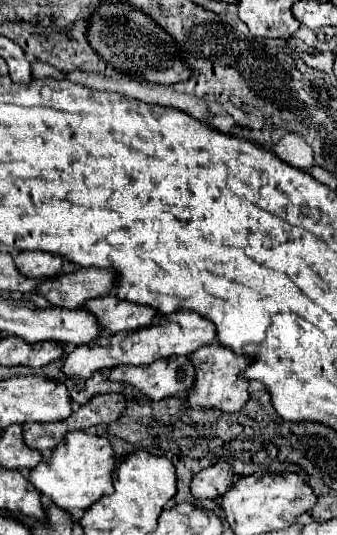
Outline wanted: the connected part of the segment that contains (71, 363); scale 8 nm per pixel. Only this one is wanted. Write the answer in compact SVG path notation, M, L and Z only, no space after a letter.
M176 311L174 319L166 319L166 325L154 323L130 333L102 333L96 341L90 341L86 345L78 345L70 355L64 357L62 361L62 373L70 379L88 379L92 373L102 371L102 369L112 369L116 365L146 365L156 359L172 357L172 355L188 355L190 351L194 353L196 349L210 345L216 341L216 329L210 325L210 321L204 321L198 313L190 311Z

